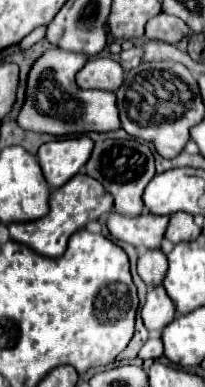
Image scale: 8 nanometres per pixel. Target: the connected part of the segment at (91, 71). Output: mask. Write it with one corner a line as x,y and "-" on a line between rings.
90,57
88,63
76,73
76,83
82,89
116,91
124,79
124,69
110,57

